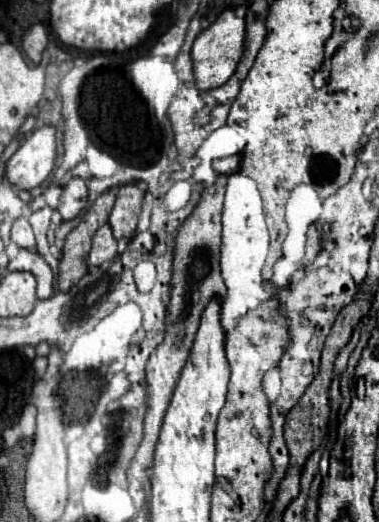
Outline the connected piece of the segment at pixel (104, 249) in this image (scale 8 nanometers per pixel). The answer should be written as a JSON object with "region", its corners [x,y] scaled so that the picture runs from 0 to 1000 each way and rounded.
{"region":[[[274,429],[243,456],[243,475],[237,475],[237,487],[232,487],[232,506],[237,510],[269,510],[274,502],[296,498],[311,479],[306,479],[311,464],[306,456],[296,452],[296,441],[285,429]]]}

